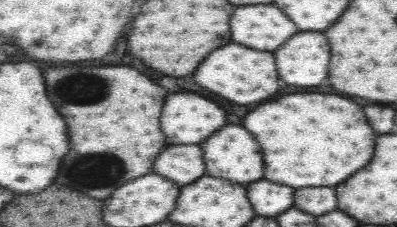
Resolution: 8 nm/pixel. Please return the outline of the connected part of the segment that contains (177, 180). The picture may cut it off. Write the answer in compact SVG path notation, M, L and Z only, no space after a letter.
M174 146L164 148L152 164L152 172L166 176L174 184L190 184L204 176L202 150L198 146Z

